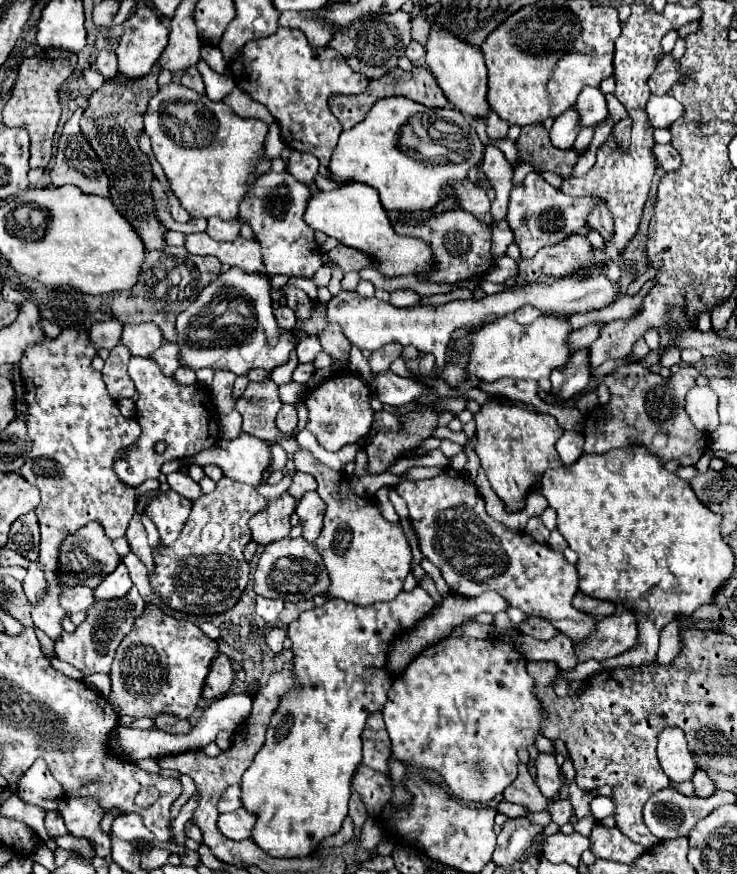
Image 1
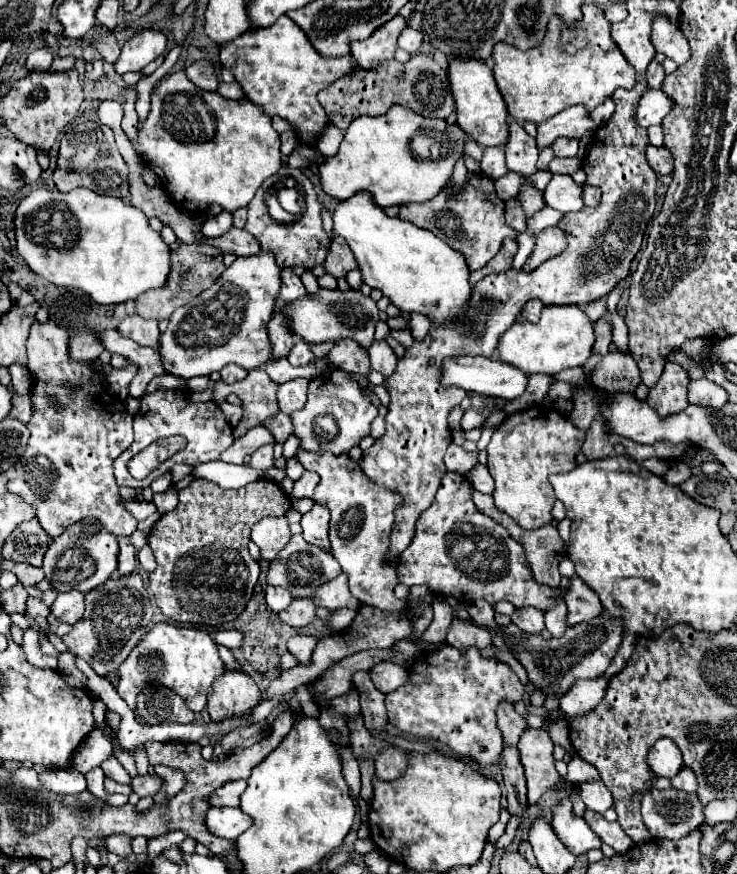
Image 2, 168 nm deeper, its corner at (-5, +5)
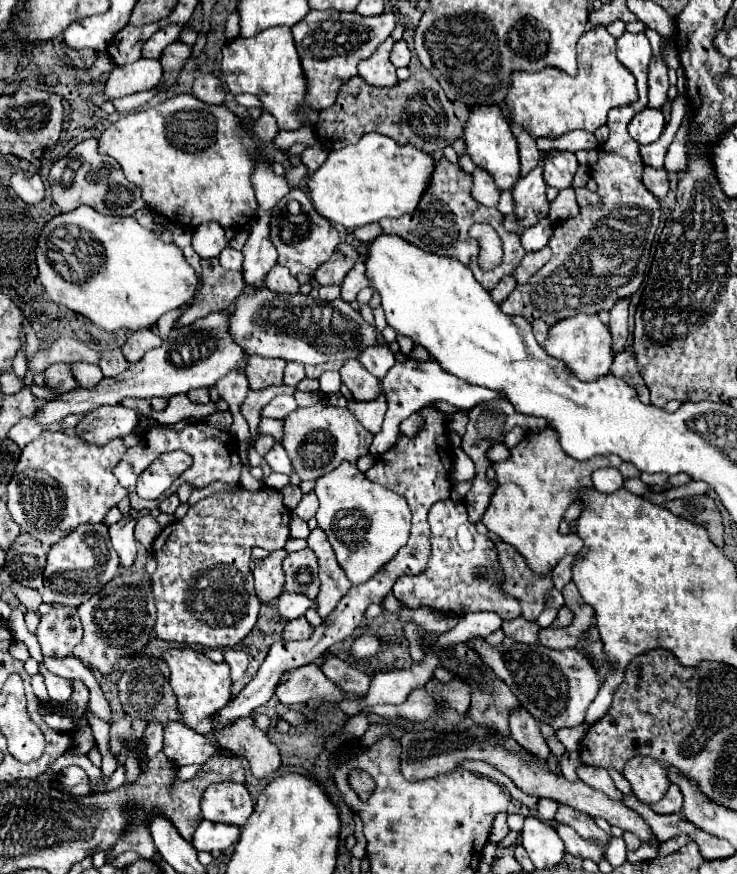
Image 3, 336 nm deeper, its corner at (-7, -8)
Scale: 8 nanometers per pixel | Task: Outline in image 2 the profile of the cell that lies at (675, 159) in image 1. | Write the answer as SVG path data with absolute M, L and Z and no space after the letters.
M648 145L646 159L650 161L650 167L652 167L658 175L670 175L670 173L672 173L674 159L672 159L672 155L670 155L670 151L668 151L668 149Z

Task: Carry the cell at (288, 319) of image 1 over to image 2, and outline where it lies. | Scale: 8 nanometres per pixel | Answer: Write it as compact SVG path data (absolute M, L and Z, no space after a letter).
M274 315L268 323L268 335L274 347L274 357L270 359L282 359L290 353L292 345L294 345L294 337L292 333L286 329L286 321L282 319L282 315Z

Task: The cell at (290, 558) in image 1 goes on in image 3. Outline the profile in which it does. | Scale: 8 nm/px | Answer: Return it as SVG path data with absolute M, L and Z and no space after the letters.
M310 548L290 552L290 556L284 560L284 574L286 574L284 592L304 594L310 600L316 598L320 578L318 578L318 562Z

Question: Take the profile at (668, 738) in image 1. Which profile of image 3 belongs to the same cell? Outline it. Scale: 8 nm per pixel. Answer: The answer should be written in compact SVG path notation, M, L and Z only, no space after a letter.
M636 756L636 758L628 760L622 774L632 784L634 796L644 804L658 802L660 798L664 798L666 790L670 788L668 768L648 756L646 758Z

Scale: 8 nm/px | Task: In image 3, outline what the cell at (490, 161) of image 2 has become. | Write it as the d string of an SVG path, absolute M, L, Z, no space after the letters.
M476 168L472 178L474 178L472 196L476 196L476 200L480 200L480 204L484 204L484 206L496 206L498 198L500 198L500 190L498 190L494 178L490 176L490 172L486 172L484 168Z

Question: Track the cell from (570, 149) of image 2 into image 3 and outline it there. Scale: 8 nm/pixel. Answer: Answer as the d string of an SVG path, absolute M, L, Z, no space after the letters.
M552 150L546 158L544 180L546 180L548 186L554 186L556 190L564 190L564 188L570 186L576 170L578 170L576 154Z

